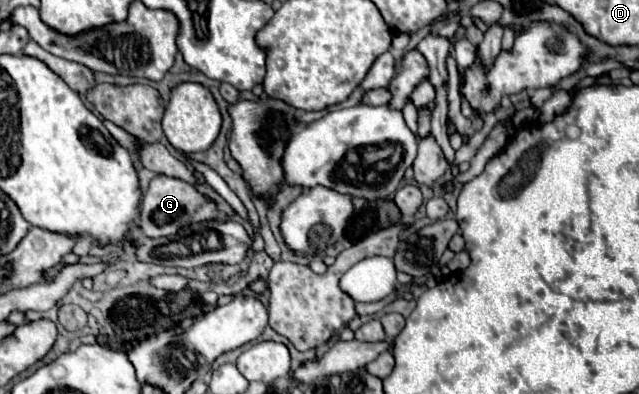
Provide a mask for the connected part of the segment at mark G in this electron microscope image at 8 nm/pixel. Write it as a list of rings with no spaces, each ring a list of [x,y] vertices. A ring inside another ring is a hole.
[[[157,175],[149,183],[149,189],[143,197],[139,229],[143,229],[147,237],[167,237],[167,235],[175,235],[179,229],[183,229],[191,223],[215,221],[215,219],[219,219],[219,211],[217,211],[215,203],[209,197],[205,197],[203,193],[199,193],[195,189],[195,185],[175,179],[175,177]]]

